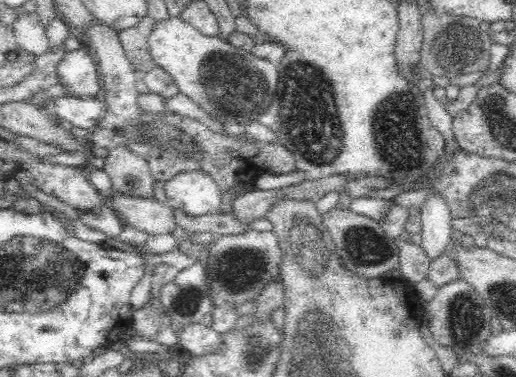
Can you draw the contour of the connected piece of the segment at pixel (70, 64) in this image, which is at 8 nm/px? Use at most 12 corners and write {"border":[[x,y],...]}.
{"border":[[86,43],[58,62],[60,83],[82,99],[102,92],[96,57]]}

